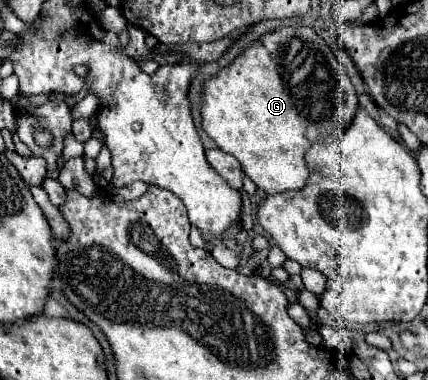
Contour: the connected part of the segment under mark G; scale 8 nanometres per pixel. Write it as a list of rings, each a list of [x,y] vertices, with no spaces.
[[[288,25],[262,35],[228,67],[212,75],[204,83],[200,95],[202,127],[208,137],[214,139],[224,153],[236,157],[242,171],[270,195],[304,187],[310,173],[304,153],[314,141],[340,135],[352,115],[356,115],[356,107],[358,97],[342,65],[334,57],[328,43],[306,25]]]

